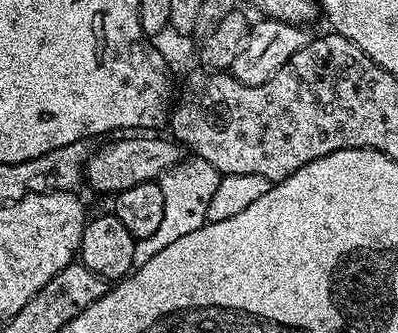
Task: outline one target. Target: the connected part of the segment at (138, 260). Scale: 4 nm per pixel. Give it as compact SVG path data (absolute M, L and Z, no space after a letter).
M191 156L189 160L179 160L177 165L173 165L167 173L162 174L160 184L164 191L164 220L160 222L156 235L135 240L135 266L148 263L148 259L152 259L152 255L164 251L164 247L176 243L176 239L181 239L183 235L192 235L192 231L207 224L208 202L211 201L212 195L216 191L220 174L216 171L216 167L212 167L212 163L208 163L204 159Z

